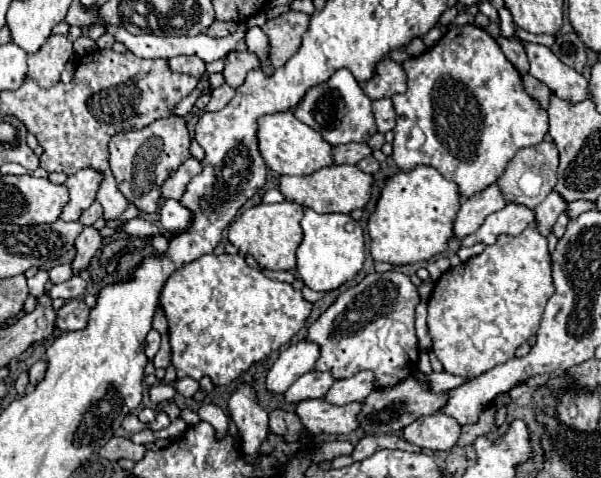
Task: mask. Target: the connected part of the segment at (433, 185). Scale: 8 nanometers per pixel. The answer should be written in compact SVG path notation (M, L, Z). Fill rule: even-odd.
M417 166L409 172L399 172L385 182L377 208L369 218L371 256L375 262L415 264L445 252L453 236L453 218L459 210L459 190L455 182L445 180L431 166Z

